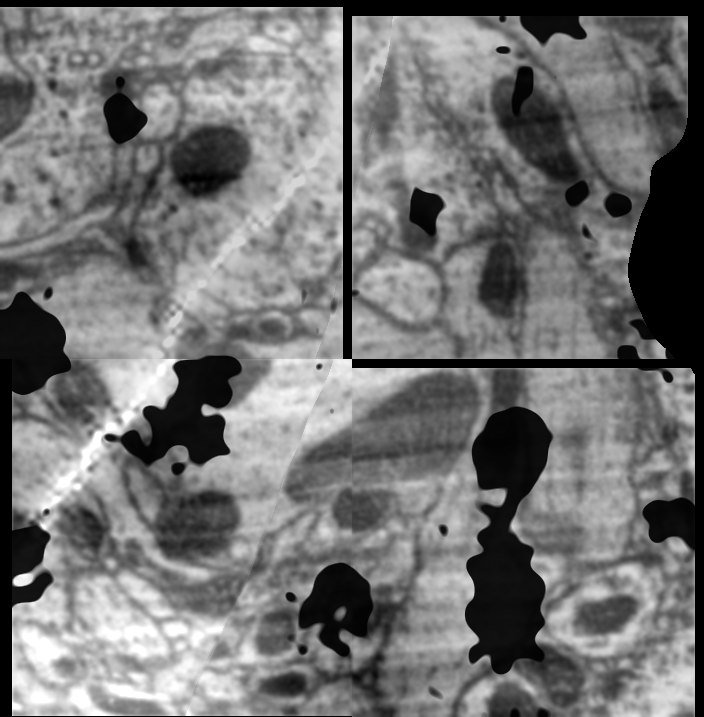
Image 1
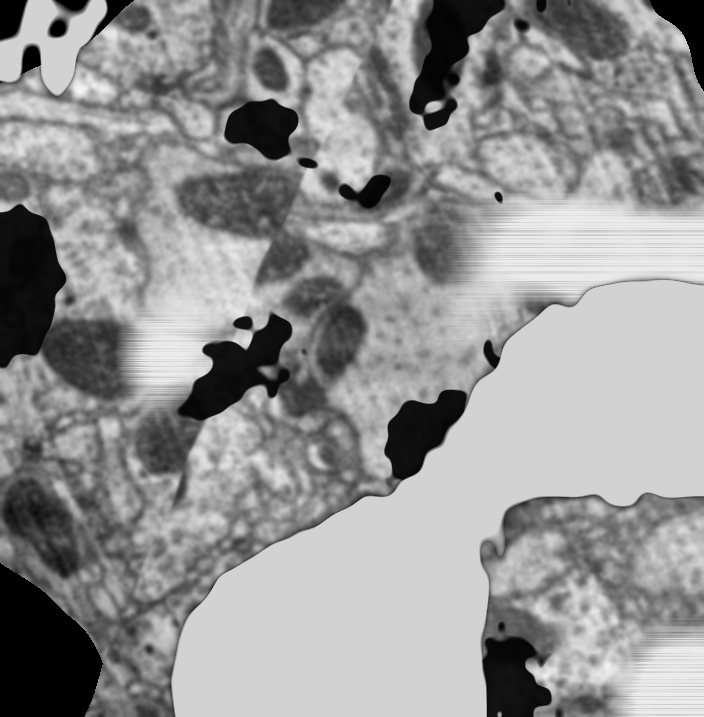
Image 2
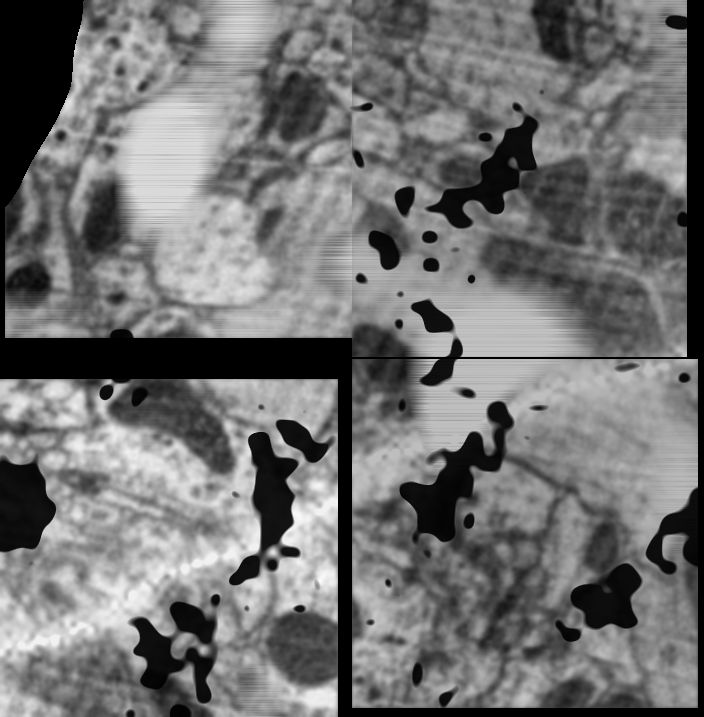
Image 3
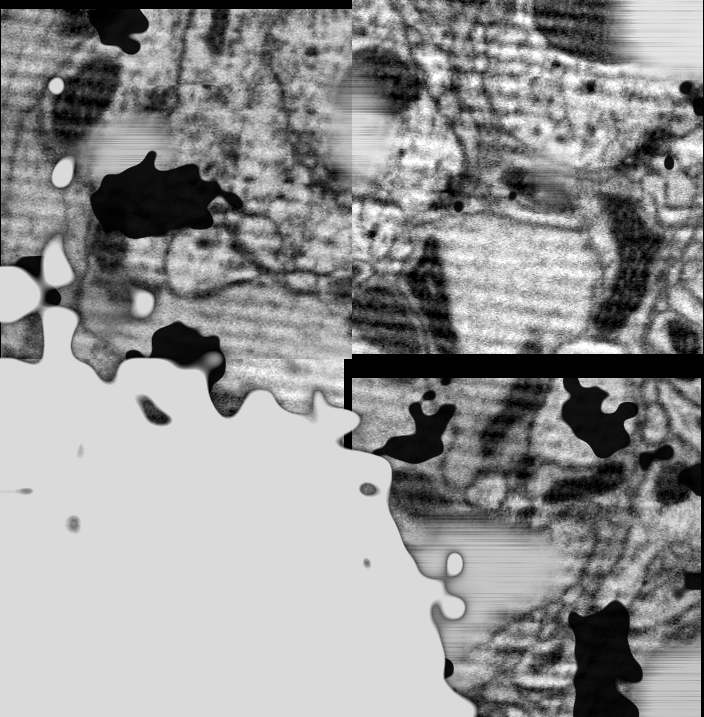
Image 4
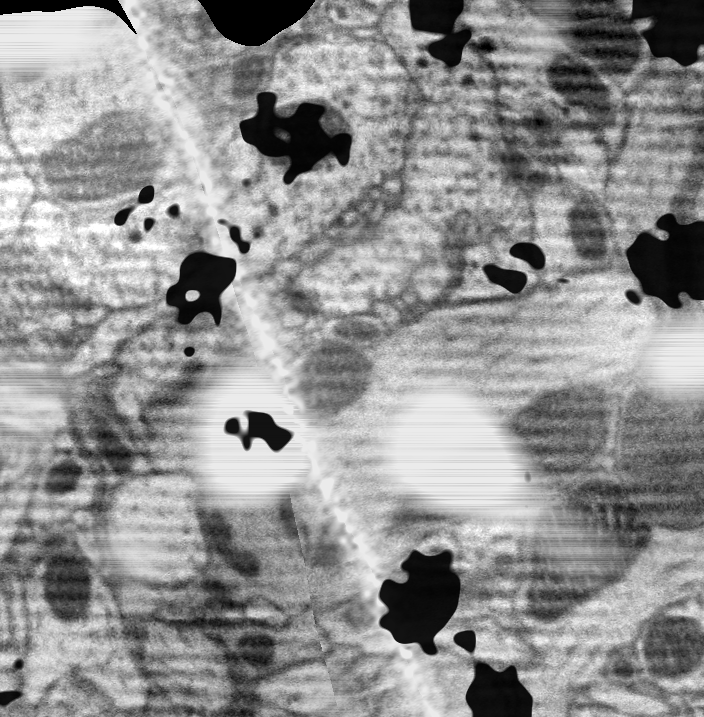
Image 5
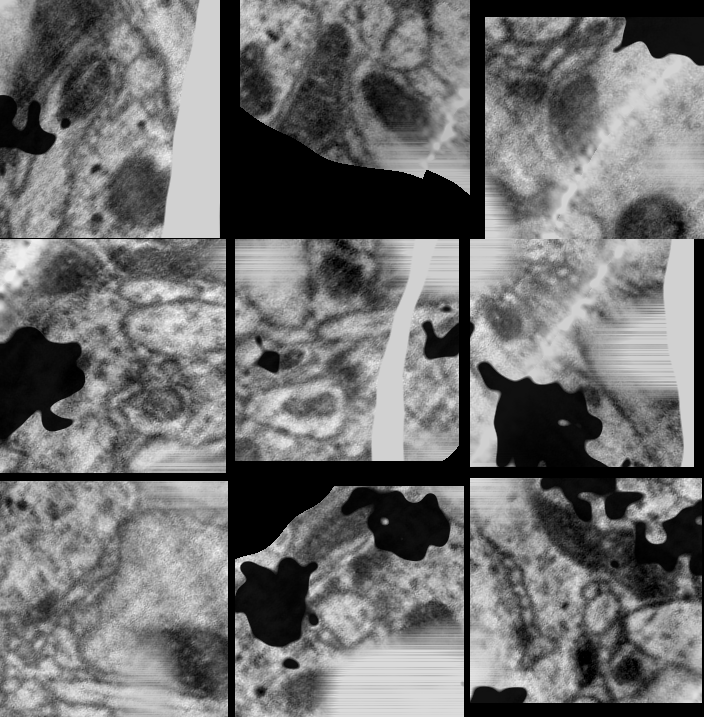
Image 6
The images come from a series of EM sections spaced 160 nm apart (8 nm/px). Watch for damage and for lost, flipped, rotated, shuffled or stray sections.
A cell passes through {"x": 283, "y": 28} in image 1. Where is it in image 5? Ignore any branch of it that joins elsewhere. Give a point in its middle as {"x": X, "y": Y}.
{"x": 348, "y": 15}

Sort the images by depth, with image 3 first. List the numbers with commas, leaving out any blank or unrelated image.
3, 5, 4, 1, 6, 2

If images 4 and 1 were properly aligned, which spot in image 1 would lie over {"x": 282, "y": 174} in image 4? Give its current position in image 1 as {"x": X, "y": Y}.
{"x": 318, "y": 212}

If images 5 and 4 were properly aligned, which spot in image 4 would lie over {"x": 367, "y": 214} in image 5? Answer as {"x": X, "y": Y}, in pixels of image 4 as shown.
{"x": 327, "y": 175}

